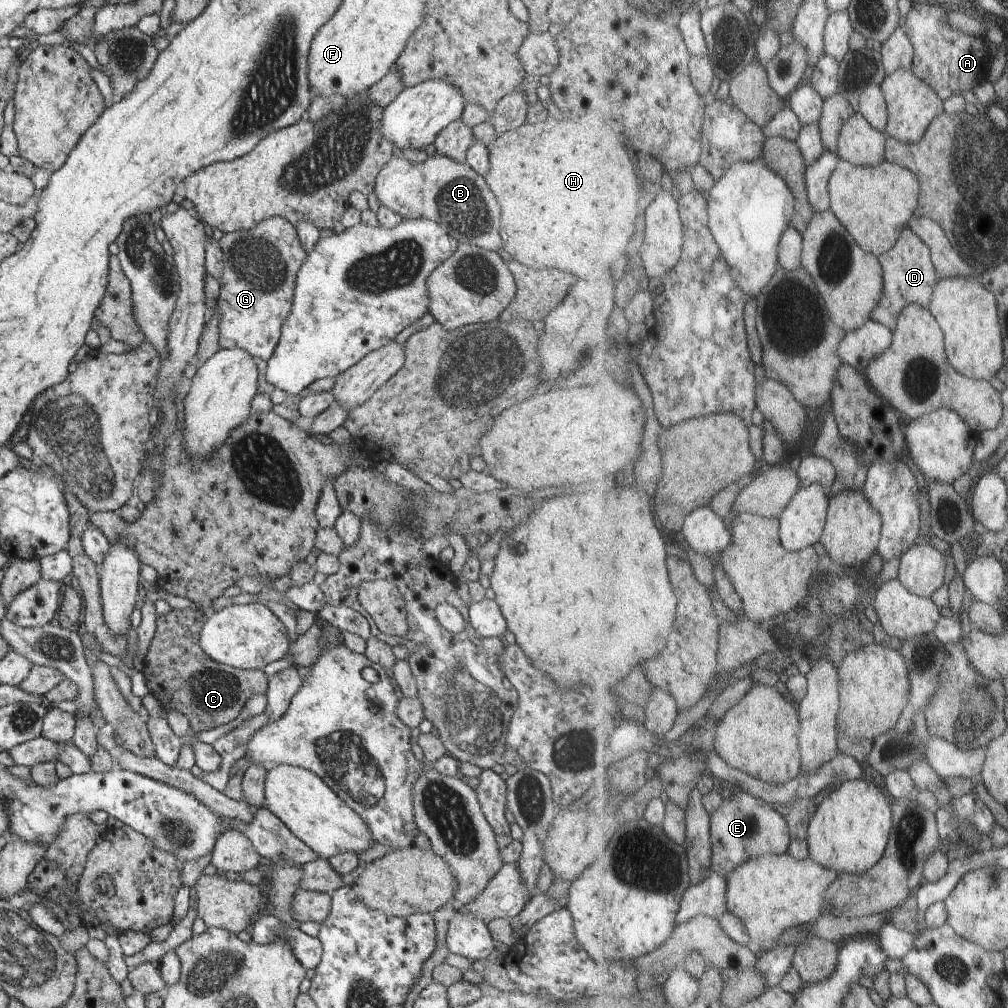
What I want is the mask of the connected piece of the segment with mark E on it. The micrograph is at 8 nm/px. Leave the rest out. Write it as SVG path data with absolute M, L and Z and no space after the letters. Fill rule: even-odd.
M735 789L732 798L724 801L713 814L713 870L729 877L732 870L752 858L790 853L794 840L790 822L773 803L751 792Z

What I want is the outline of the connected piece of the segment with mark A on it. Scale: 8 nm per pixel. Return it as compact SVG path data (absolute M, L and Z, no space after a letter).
M914 3L908 14L905 27L912 42L917 46L917 57L913 70L921 75L922 80L930 83L947 101L953 96L960 96L965 90L974 93L985 80L988 80L993 59L988 49L986 37L973 36L950 24L951 7L942 4Z

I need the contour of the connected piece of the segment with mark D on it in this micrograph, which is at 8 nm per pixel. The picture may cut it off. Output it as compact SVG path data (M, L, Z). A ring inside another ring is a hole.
M911 225L904 230L900 242L881 256L881 261L885 268L886 290L880 306L873 312L873 319L896 330L904 310L911 304L920 303L932 308L936 289L942 280L932 258L932 248Z

